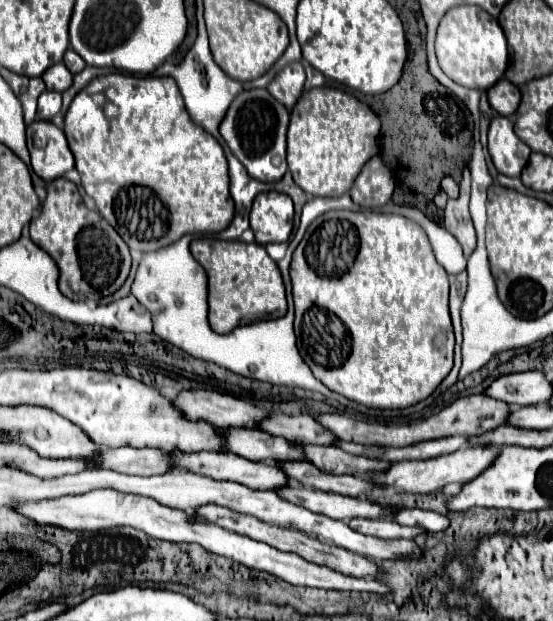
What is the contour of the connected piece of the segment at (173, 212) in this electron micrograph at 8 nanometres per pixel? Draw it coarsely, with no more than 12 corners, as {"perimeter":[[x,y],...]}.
{"perimeter":[[169,76],[93,78],[65,114],[131,250],[221,232],[227,160]]}

